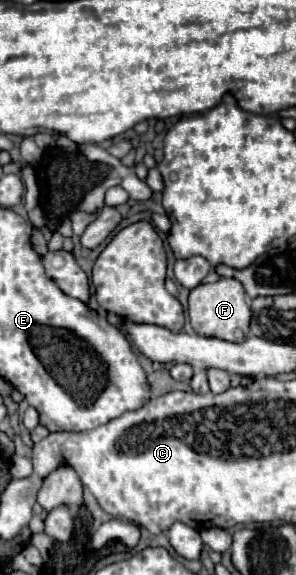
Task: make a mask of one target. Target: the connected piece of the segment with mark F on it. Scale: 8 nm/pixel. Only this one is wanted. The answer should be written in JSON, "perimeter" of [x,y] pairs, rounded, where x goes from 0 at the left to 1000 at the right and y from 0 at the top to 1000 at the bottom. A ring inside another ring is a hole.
{"perimeter":[[[743,483],[736,490],[716,490],[716,494],[676,494],[669,501],[642,508],[635,529],[642,529],[635,546],[642,546],[649,570],[676,584],[723,584],[723,588],[777,591],[777,595],[831,591],[851,543],[831,525],[831,508],[804,487]]]}

